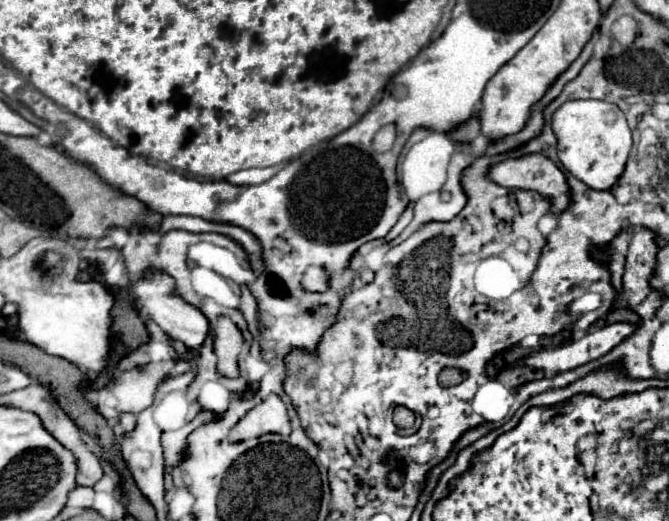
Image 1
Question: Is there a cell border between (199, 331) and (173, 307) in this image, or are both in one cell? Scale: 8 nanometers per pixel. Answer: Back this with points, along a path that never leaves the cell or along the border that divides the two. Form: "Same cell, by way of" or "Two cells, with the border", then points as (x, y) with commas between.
Same cell, by way of (187, 318)

